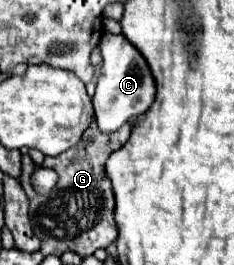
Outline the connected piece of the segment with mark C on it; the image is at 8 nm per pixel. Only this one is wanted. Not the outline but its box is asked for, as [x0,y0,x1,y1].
[92,33,156,133]

